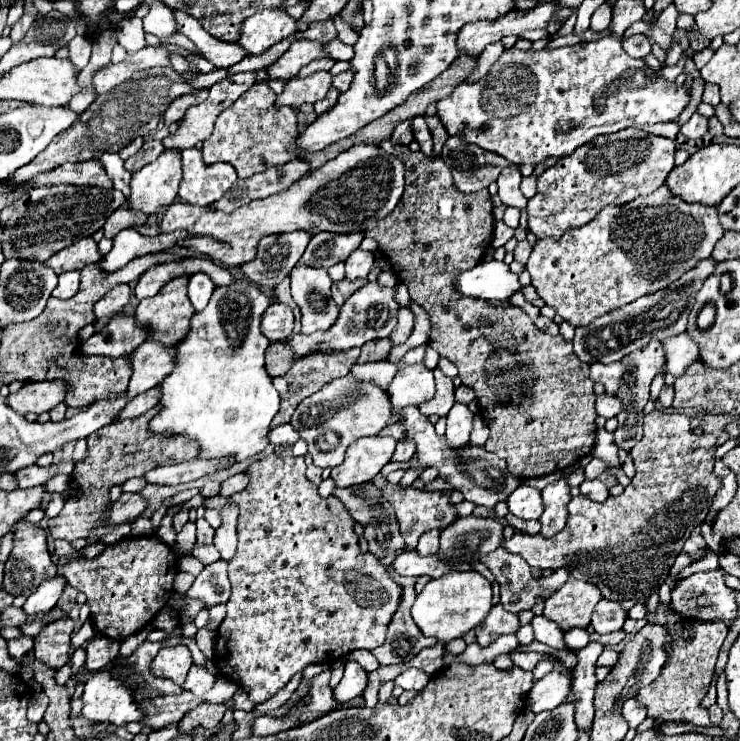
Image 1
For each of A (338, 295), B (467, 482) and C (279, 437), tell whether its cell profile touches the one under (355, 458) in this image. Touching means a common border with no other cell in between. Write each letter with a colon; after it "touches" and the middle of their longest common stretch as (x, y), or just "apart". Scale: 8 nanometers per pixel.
A: apart
B: touches (392, 436)
C: apart

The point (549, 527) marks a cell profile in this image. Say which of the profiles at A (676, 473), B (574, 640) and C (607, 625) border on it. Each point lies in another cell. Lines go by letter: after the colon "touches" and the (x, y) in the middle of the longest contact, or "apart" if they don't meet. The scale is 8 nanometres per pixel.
A: touches (565, 523)
B: apart
C: apart

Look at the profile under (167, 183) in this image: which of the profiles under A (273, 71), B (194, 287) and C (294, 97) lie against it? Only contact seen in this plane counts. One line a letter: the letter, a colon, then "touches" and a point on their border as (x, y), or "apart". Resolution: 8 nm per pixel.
A: apart
B: apart
C: apart

